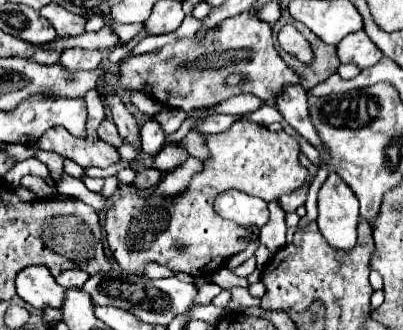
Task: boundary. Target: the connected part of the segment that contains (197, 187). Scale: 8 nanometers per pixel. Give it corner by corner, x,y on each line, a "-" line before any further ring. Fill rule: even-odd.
236,121
228,131
206,135
210,159
204,161
204,171
192,177
190,187
164,201
146,201
136,193
122,193
106,213
106,241
118,265
126,273
142,273
146,263
160,263
172,271
182,271
192,277
214,275
224,259
244,251
250,243
250,233
232,221
224,221
212,207
214,197
226,189
242,189
267,203
282,195
298,191
308,175
308,169
298,161
300,145
286,131
274,133
268,127
252,121
-
178,245
184,249
180,251

